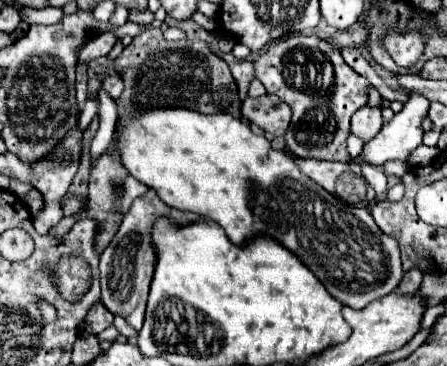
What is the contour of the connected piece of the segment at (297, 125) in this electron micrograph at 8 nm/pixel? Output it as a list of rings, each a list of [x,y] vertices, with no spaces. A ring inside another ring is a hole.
[[[288,36],[280,42],[274,42],[254,60],[256,78],[266,86],[268,94],[278,96],[292,108],[292,122],[284,134],[286,148],[300,158],[330,160],[330,162],[352,162],[352,156],[346,150],[346,138],[350,136],[350,118],[352,114],[366,106],[368,100],[368,80],[356,74],[342,58],[340,50],[330,46],[318,36]]]

